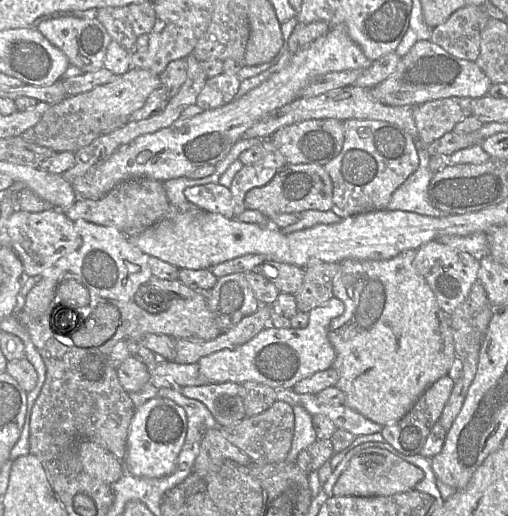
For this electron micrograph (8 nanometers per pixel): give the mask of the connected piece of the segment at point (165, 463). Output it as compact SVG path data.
M157 396L144 402L131 420L127 438L125 470L136 477L160 478L171 474L187 434L184 409L173 401Z

